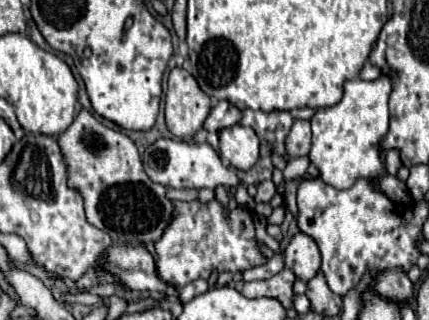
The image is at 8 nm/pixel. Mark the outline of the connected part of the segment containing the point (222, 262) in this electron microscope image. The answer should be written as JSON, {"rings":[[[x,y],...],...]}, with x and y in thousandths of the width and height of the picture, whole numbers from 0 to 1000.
{"rings":[[[455,622],[455,628],[441,628],[441,634],[408,628],[408,659],[413,659],[413,678],[399,691],[399,703],[389,709],[380,741],[361,759],[361,778],[366,778],[366,853],[389,891],[427,897],[427,891],[436,891],[436,884],[445,884],[445,878],[455,878],[464,866],[483,872],[492,859],[492,841],[552,853],[552,847],[576,847],[585,834],[622,822],[622,809],[599,778],[594,709],[590,709],[590,678],[585,678],[580,653],[548,647],[543,659],[534,659],[524,672],[510,628],[492,628],[492,634],[478,641],[478,634]]]}

